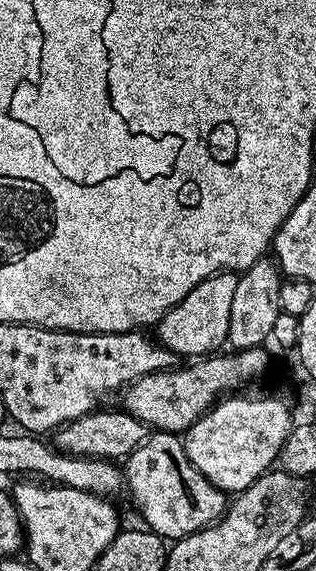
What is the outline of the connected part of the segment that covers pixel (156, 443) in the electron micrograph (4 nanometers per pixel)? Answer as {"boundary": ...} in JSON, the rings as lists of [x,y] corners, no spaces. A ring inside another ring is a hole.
{"boundary":[[[151,432],[137,449],[125,459],[125,486],[131,489],[148,527],[167,540],[186,538],[207,526],[214,526],[223,517],[229,498],[189,460],[183,439],[175,432]]]}

